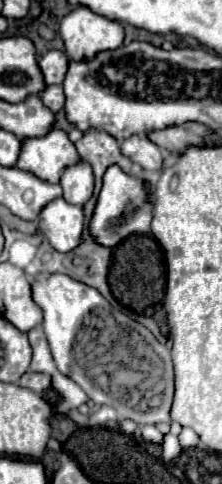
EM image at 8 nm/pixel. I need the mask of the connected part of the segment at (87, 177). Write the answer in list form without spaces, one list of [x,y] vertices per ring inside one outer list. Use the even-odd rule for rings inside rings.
[[[79,158],[79,164],[71,164],[71,168],[63,170],[63,176],[61,176],[59,184],[63,188],[65,202],[83,206],[93,194],[91,164],[87,164],[85,160]]]

